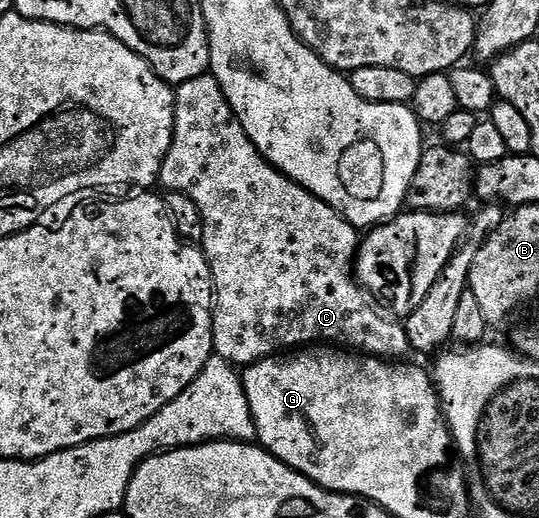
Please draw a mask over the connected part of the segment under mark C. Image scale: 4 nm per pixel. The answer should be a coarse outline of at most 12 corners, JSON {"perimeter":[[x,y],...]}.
{"perimeter":[[175,87],[158,186],[204,219],[214,354],[399,361],[361,235],[249,141]]}

